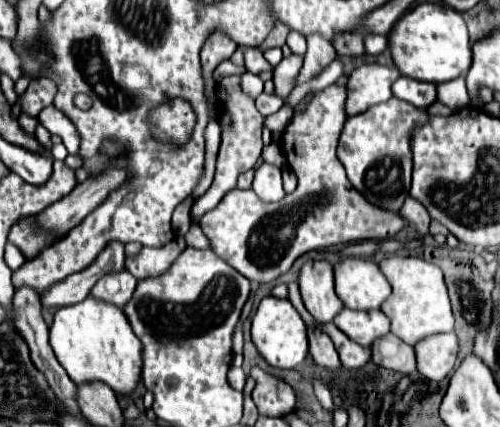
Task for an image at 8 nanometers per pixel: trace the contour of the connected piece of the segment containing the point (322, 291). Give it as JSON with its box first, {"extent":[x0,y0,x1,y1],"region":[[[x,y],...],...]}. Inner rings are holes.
{"extent":[299,261,343,323],"region":[[[309,261],[299,275],[301,297],[307,311],[319,323],[331,323],[343,309],[333,289],[333,265],[329,261]]]}

